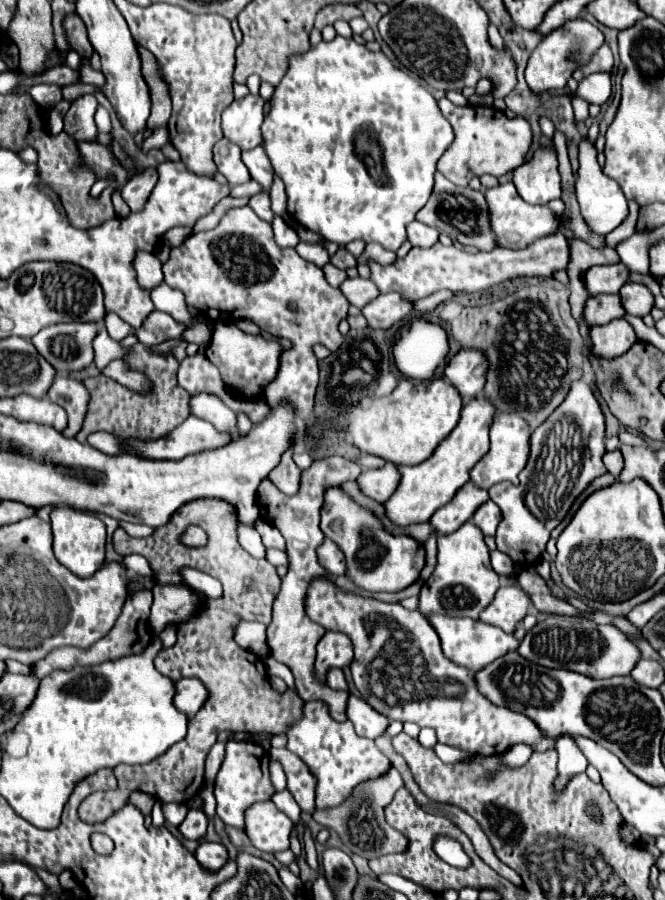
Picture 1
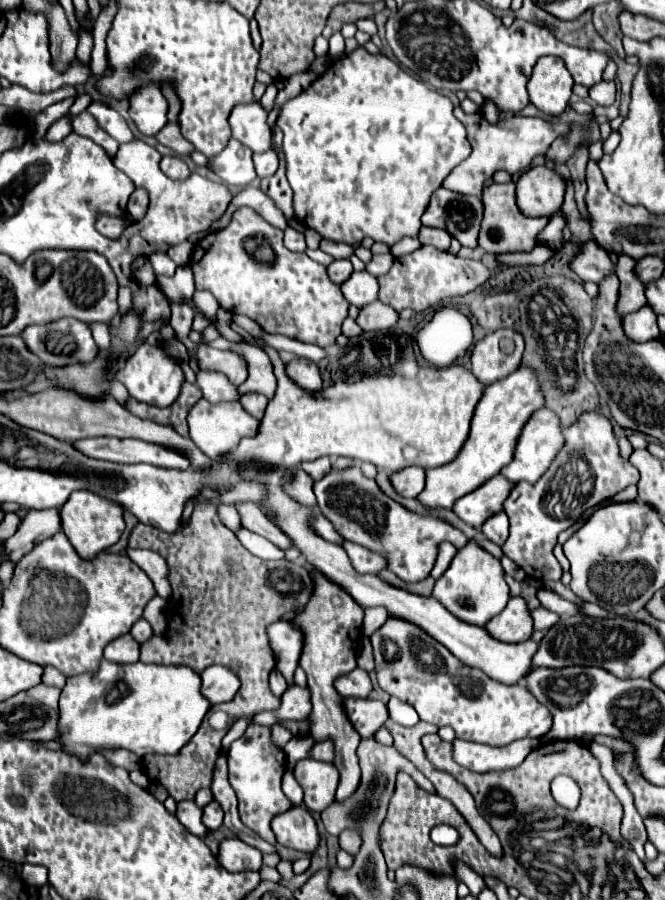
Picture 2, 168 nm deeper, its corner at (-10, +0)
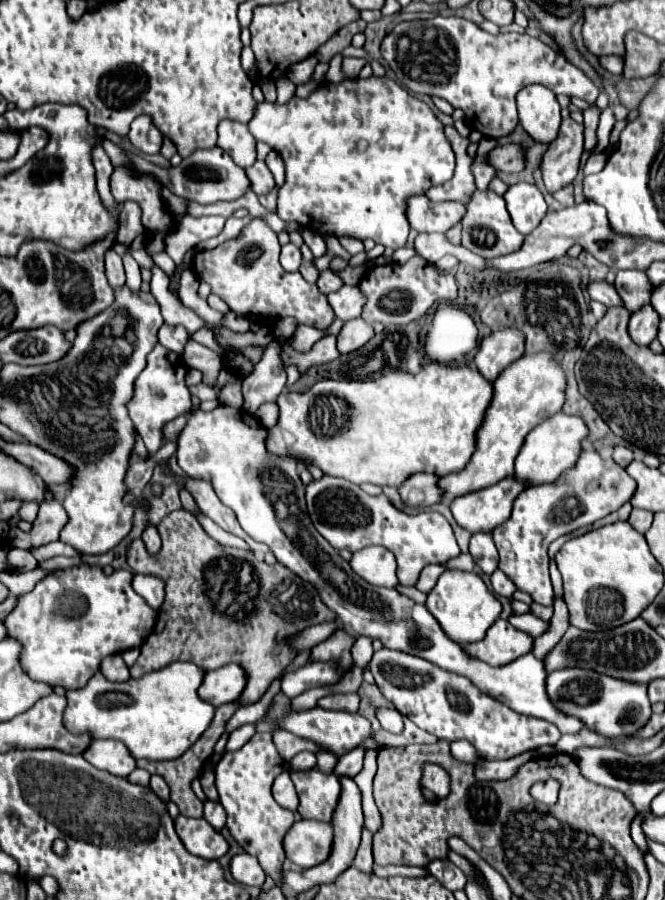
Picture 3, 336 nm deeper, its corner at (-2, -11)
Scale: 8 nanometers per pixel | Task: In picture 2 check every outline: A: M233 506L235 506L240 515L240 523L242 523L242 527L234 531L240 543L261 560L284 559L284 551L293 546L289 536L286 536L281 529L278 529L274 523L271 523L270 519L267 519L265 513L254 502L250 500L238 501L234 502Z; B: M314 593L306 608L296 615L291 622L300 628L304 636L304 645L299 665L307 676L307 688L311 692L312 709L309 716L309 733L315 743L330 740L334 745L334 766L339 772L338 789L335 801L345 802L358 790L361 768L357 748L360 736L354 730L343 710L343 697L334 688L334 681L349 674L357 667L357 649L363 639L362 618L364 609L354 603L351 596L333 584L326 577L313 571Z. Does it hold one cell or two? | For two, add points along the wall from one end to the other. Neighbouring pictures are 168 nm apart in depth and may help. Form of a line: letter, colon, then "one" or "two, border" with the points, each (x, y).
A: two, border (242, 527), (262, 535), (283, 551)
B: one

